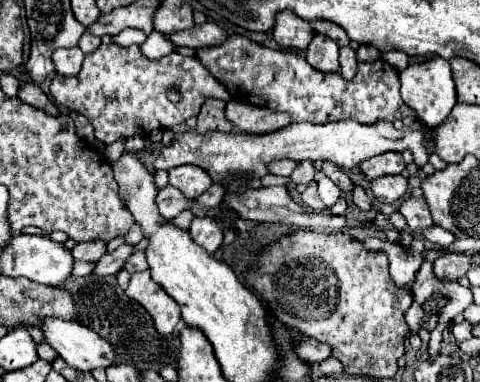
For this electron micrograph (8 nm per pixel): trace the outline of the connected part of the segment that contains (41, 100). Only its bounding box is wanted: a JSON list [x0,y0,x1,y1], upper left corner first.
[17,81,59,115]

